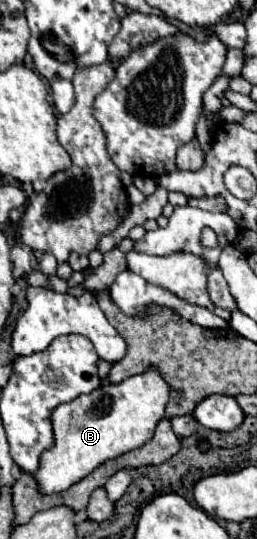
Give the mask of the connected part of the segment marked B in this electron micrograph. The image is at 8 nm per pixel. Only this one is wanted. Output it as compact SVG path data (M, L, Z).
M156 366L130 376L120 384L106 384L72 402L60 404L52 416L54 448L42 454L42 464L34 474L44 494L58 494L70 484L88 476L98 464L142 446L154 434L156 424L164 418L170 396L170 384Z

